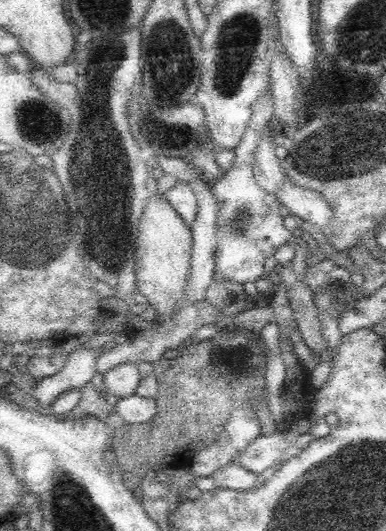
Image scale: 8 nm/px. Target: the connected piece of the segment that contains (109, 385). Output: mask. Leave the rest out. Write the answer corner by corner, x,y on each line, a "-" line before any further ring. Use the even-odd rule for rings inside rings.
136,363
115,366
103,374
106,393
126,398
136,392
141,377

